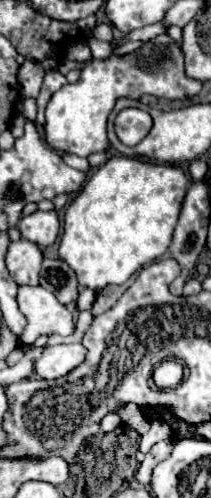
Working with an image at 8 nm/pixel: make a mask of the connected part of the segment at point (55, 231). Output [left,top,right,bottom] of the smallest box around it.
[17,210,61,246]

